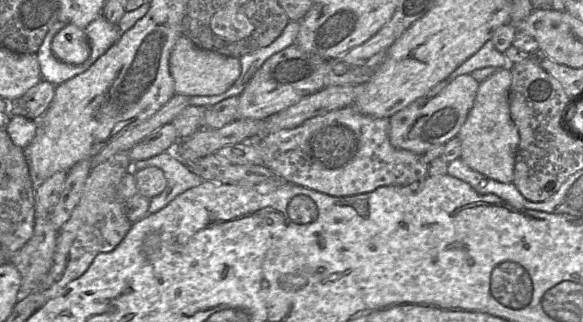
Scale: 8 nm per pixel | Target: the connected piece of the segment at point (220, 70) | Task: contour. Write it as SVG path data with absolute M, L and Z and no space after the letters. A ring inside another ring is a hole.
M184 35L177 39L171 51L169 68L175 92L187 96L219 95L229 89L241 73L239 58L199 48Z

